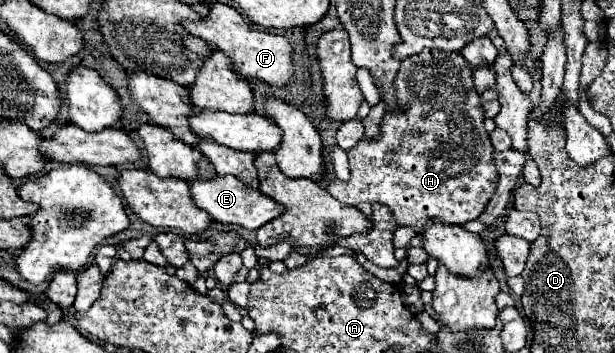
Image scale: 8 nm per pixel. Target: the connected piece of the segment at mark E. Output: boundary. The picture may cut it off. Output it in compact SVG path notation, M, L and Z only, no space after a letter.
M216 177L212 181L200 181L200 179L196 179L196 181L190 183L190 189L192 189L194 203L200 209L208 211L214 221L218 221L218 223L230 223L230 225L240 225L244 229L258 229L258 227L266 225L268 221L280 217L286 211L284 205L276 203L272 197L266 197L260 191L254 191L254 189L246 187L236 177Z

